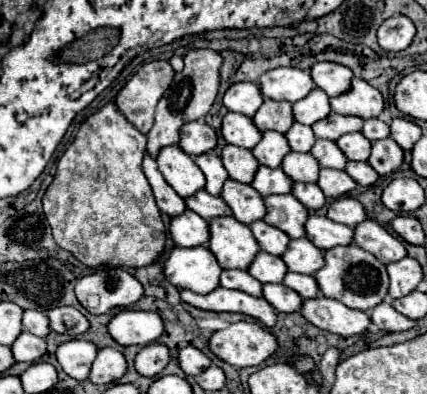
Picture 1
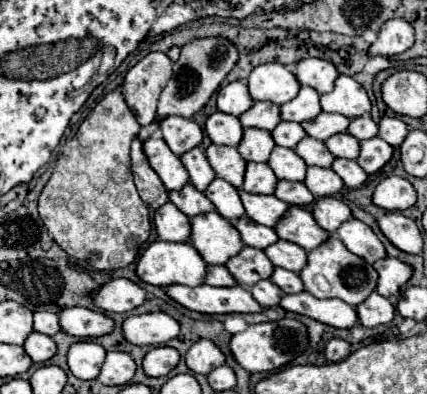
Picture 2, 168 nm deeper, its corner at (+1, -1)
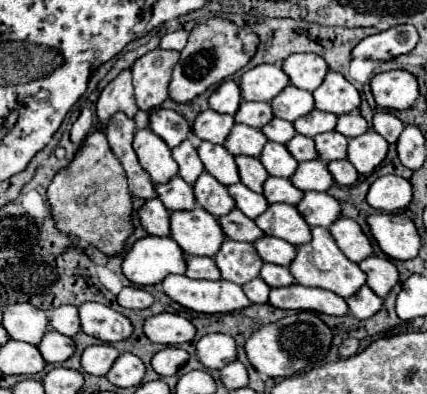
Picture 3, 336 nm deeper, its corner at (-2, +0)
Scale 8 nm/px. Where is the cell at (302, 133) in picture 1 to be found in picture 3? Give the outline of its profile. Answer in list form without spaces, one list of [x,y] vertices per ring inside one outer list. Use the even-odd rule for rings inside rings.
[[[272,119],[266,127],[262,127],[262,133],[274,143],[288,143],[296,135],[296,129],[290,121]]]

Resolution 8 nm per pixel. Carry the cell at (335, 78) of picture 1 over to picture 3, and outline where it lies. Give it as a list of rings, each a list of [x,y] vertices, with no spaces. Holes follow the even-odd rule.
[[[294,53],[292,57],[288,57],[288,61],[284,61],[282,69],[284,73],[288,73],[292,85],[314,91],[324,83],[328,63],[316,53]]]

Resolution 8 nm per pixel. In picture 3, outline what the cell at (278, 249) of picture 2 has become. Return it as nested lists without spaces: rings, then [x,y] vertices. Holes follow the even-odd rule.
[[[262,237],[260,241],[254,243],[254,247],[266,263],[290,265],[296,257],[296,247],[284,239],[278,239],[278,237]]]

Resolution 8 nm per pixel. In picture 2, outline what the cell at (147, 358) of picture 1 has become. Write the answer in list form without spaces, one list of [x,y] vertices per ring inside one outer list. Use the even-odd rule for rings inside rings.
[[[157,346],[153,348],[145,360],[143,360],[143,370],[147,376],[167,376],[179,362],[179,352],[169,346]]]

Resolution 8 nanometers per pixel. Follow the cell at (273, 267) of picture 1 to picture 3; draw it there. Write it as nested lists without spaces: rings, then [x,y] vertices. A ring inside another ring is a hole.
[[[224,241],[222,249],[214,257],[222,279],[244,285],[260,275],[260,269],[264,261],[256,253],[256,247],[252,243],[240,243],[240,241]]]

